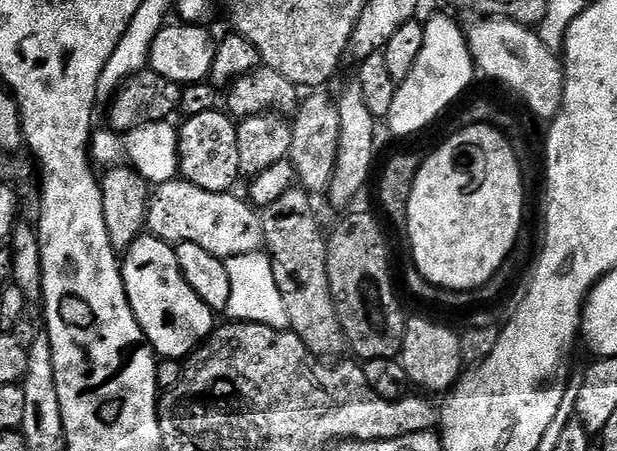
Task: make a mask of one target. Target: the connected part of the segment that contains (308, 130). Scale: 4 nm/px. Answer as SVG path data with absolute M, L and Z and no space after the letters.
M315 90L302 97L294 113L291 126L291 151L289 159L295 168L295 179L312 194L326 193L335 173L335 163L339 153L341 138L341 118L339 106L334 99L326 96L326 91Z

